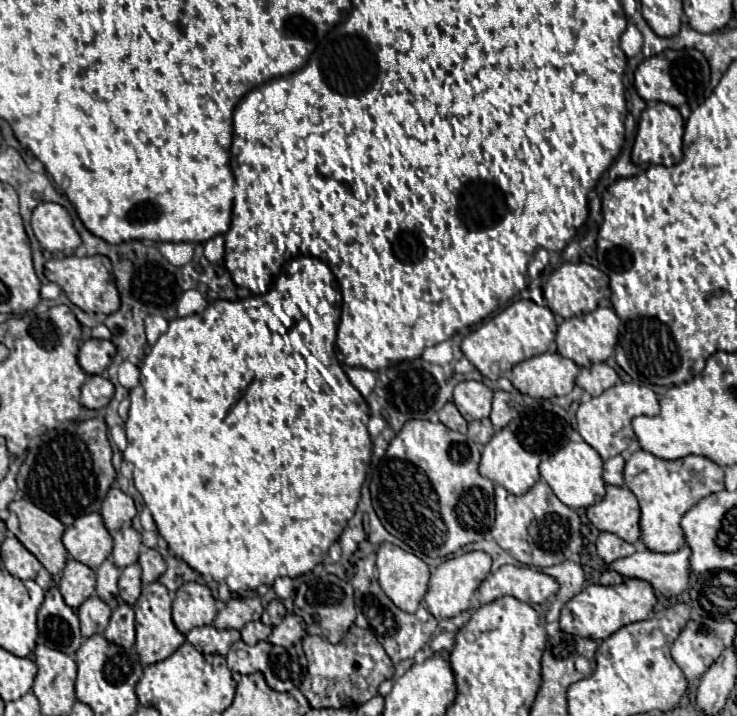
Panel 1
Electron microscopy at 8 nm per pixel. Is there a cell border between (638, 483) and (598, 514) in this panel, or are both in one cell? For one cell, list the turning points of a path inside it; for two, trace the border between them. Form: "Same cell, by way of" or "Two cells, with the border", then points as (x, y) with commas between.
Two cells, with the border (624, 486), (628, 487), (635, 494), (635, 497), (637, 498), (640, 507), (639, 543)

